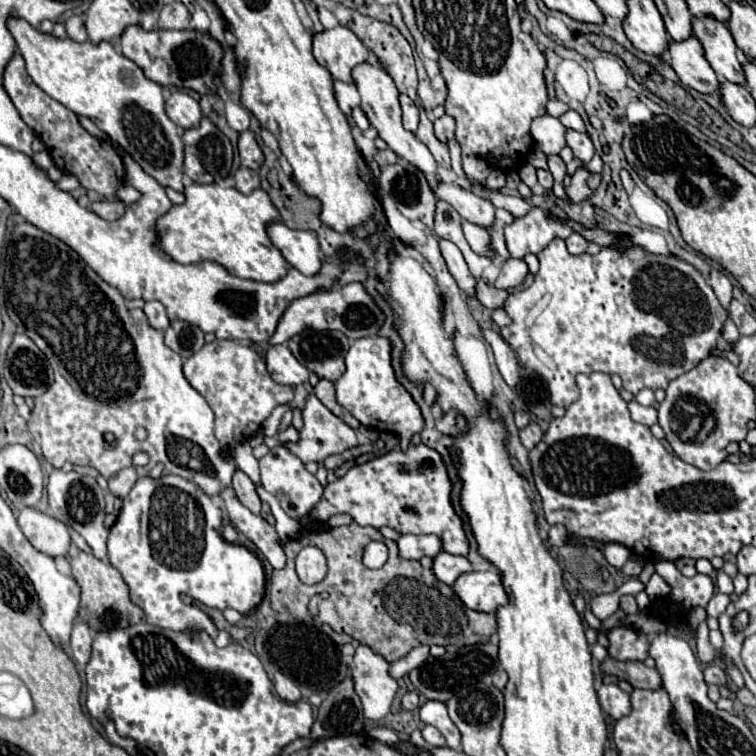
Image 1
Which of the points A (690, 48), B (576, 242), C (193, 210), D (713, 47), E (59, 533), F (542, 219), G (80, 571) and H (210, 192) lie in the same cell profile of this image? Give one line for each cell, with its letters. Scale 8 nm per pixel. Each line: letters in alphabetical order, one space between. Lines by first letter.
A
B
C H
D
E
F
G

